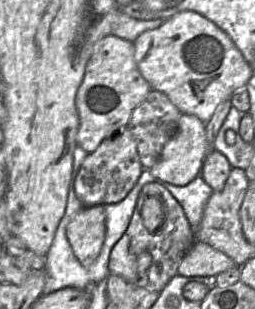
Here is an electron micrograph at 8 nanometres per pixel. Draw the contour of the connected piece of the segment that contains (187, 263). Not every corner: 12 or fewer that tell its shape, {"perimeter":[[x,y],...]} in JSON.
{"perimeter":[[195,241],[177,274],[216,277],[236,263]]}

